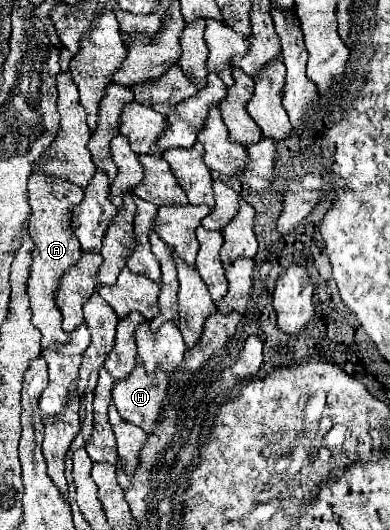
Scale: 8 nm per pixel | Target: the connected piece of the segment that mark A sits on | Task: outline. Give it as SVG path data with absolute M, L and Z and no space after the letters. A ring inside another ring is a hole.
M36 171L28 181L28 193L30 193L30 231L34 233L34 261L30 267L30 307L32 307L32 323L42 333L42 349L48 349L50 345L66 345L70 343L68 335L62 331L62 313L56 305L56 291L60 287L60 279L64 273L68 273L74 265L78 265L82 257L82 249L78 245L78 237L74 237L74 231L70 227L72 209L84 199L84 189L70 183L48 183L46 175Z

